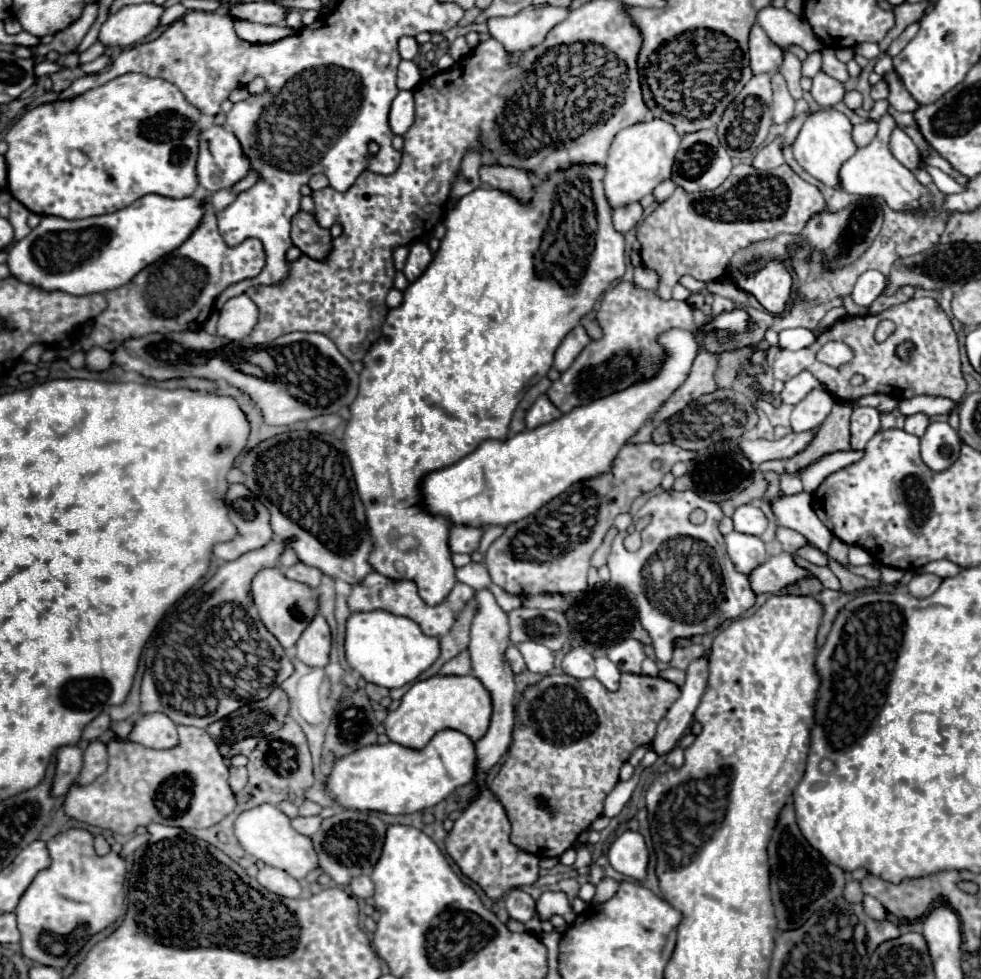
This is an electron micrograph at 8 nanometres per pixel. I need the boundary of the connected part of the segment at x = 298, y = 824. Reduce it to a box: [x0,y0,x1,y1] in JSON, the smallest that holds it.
[292,816,322,836]

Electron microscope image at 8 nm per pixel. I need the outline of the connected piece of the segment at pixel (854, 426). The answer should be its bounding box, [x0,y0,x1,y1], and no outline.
[850,406,880,450]

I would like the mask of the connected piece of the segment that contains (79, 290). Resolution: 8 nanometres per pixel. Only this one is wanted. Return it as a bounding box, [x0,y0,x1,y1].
[6,194,206,296]

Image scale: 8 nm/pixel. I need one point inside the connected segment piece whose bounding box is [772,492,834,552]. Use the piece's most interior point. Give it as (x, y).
(795, 512)

